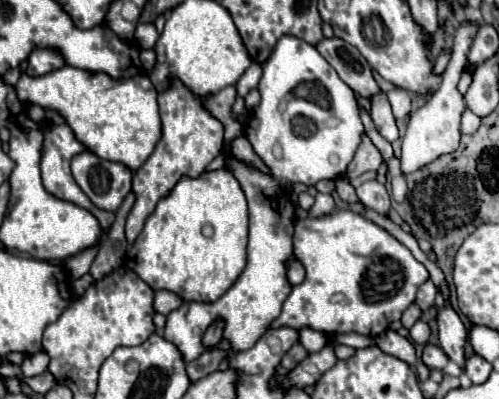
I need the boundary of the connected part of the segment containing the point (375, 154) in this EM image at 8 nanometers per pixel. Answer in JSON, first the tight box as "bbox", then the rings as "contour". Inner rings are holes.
{"bbox":[346,135,384,179],"contour":[[[364,135],[362,137],[362,143],[358,147],[358,153],[356,153],[356,159],[348,165],[348,171],[346,175],[350,179],[366,173],[366,171],[378,171],[378,167],[384,163],[384,157],[382,153],[376,149],[376,145]]]}

